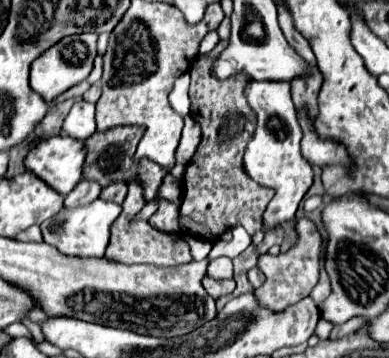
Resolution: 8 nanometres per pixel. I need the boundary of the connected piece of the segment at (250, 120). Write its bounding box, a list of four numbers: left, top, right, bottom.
[180,41,274,241]

